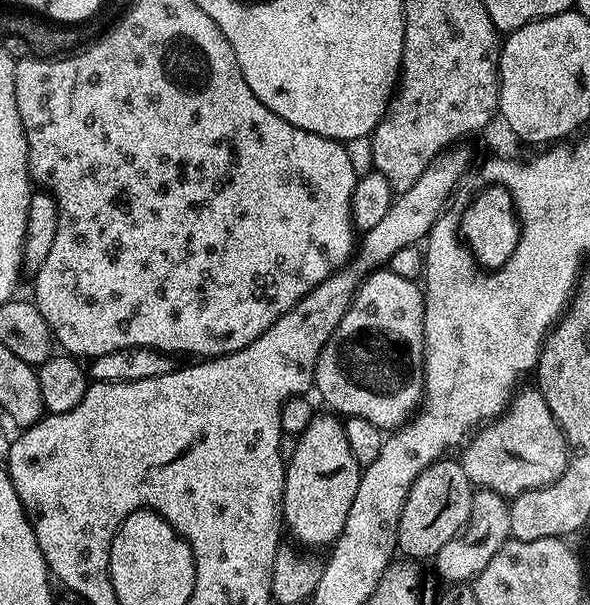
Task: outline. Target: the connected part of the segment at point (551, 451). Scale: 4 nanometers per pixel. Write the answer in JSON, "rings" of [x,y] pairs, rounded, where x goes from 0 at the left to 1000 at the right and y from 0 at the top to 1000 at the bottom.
{"rings":[[[908,641],[883,643],[869,656],[861,676],[842,694],[831,698],[785,739],[786,752],[776,757],[790,787],[800,795],[802,805],[849,817],[858,825],[869,825],[885,813],[917,810],[934,797],[944,797],[956,785],[964,760],[964,737],[956,724],[954,711],[942,698],[925,661]]]}

